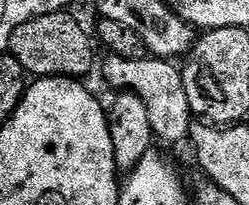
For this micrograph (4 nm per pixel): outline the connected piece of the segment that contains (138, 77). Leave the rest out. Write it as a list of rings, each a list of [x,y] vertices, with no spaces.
[[[112,54],[104,57],[103,78],[115,92],[130,92],[141,96],[149,112],[149,124],[155,138],[163,142],[179,142],[188,137],[193,125],[193,115],[189,108],[189,96],[185,96],[185,84],[180,67],[174,61],[154,56],[141,60],[125,60]]]

